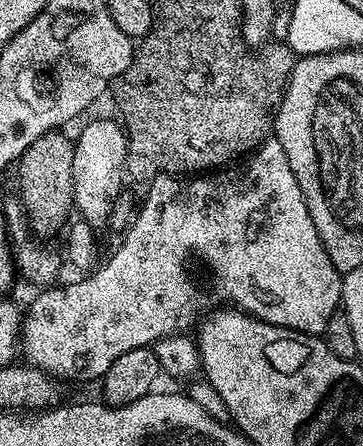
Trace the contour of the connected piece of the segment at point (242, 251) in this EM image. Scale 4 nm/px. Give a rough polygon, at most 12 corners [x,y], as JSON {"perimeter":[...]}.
{"perimeter":[[279,140],[154,178],[119,249],[21,320],[102,378],[230,302],[322,337],[345,280]]}

